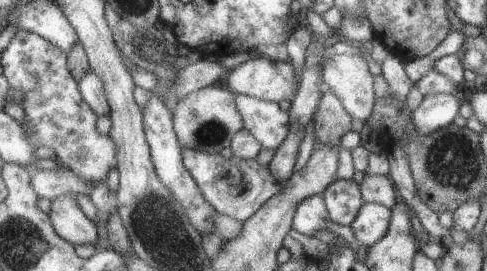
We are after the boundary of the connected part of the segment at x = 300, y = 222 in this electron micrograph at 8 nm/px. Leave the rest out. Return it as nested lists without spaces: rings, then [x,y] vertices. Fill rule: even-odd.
[[[312,195],[296,204],[291,220],[291,228],[300,232],[300,234],[312,236],[312,234],[324,230],[328,220],[324,201],[320,196]]]

